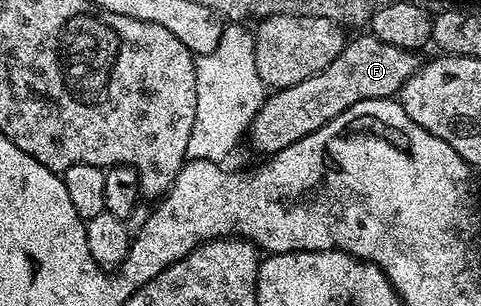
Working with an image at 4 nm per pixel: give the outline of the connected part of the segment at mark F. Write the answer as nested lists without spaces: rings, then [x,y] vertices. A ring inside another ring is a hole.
[[[360,33],[356,36],[358,36],[357,39],[349,38],[345,42],[342,54],[334,61],[330,61],[330,65],[326,65],[326,69],[314,73],[314,77],[306,77],[306,81],[298,81],[298,85],[273,90],[265,98],[247,133],[247,138],[252,139],[253,145],[258,150],[265,151],[265,156],[271,157],[277,151],[294,145],[294,141],[322,129],[322,125],[334,121],[334,117],[346,113],[346,109],[350,109],[350,105],[358,105],[358,101],[391,98],[399,94],[406,81],[422,64],[417,52],[404,51],[398,49],[397,46],[387,45],[385,42],[378,41],[378,37],[374,37],[370,33]]]

